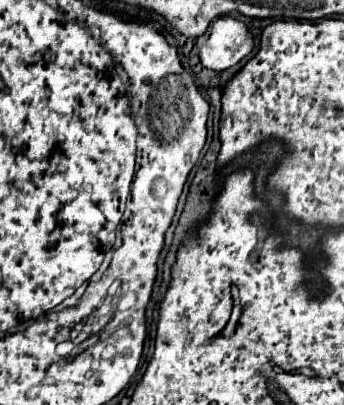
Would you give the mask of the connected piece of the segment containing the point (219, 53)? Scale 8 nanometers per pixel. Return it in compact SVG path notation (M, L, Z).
M218 18L210 30L208 42L200 50L200 60L206 68L220 72L238 64L252 46L252 34L242 22L234 18Z

